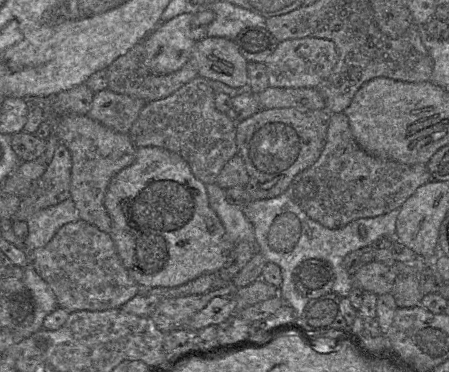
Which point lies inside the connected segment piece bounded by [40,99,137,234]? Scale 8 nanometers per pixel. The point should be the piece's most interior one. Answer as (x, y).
(98, 153)

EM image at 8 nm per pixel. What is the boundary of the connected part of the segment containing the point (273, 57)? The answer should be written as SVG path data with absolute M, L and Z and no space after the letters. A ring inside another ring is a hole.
M307 37L279 42L265 61L269 87L316 88L329 77L337 61L336 46L328 39Z

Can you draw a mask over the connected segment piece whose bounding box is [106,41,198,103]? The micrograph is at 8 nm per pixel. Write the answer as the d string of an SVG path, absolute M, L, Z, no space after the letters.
M137 43L125 55L118 57L106 69L108 89L131 97L144 100L146 103L166 98L186 83L198 77L194 61L188 61L179 70L171 74L155 74L144 65L144 43Z

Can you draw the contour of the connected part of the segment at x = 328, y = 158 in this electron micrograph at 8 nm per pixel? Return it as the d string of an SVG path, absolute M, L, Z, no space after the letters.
M331 113L327 140L320 157L312 166L297 174L284 193L311 219L327 228L338 229L360 218L373 218L399 210L420 186L429 182L429 179L427 165L407 165L365 152L356 142L344 113Z

